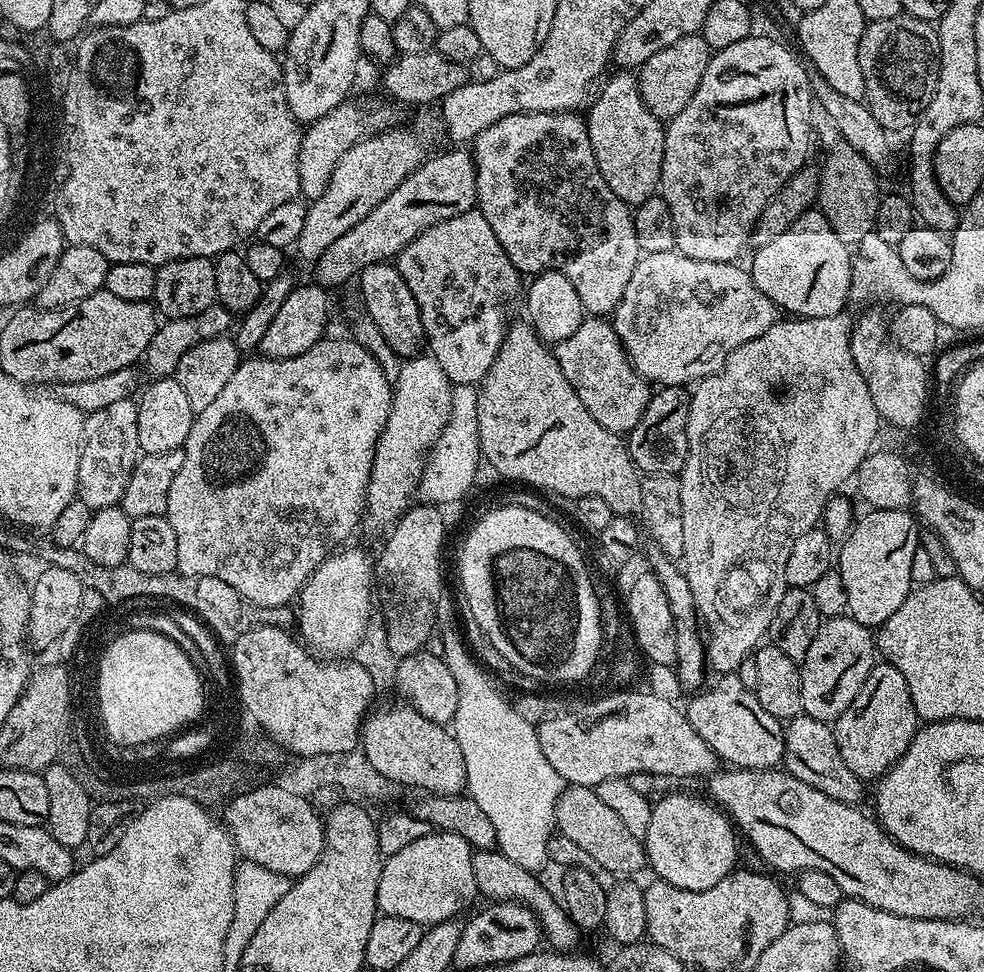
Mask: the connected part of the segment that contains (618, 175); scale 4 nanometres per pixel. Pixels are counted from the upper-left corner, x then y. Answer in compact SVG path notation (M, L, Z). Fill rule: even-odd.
M616 70L613 73L612 77L609 75L599 85L600 93L592 109L586 112L588 133L590 144L594 146L594 156L598 158L598 168L602 170L602 178L606 178L606 186L610 186L610 190L614 190L614 194L618 194L624 204L635 206L657 195L660 187L665 125L646 106L646 102L642 102L639 79L628 70Z

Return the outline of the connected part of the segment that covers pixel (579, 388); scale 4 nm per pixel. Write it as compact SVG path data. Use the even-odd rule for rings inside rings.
M589 315L582 322L582 326L578 326L574 334L570 334L570 338L555 345L554 351L558 358L558 366L562 366L562 374L566 374L570 386L574 386L578 398L582 398L582 406L590 410L590 418L594 418L598 426L606 426L606 430L617 434L627 434L638 426L648 401L652 399L653 389L649 381L637 374L636 367L628 361L628 351L618 338L611 319Z

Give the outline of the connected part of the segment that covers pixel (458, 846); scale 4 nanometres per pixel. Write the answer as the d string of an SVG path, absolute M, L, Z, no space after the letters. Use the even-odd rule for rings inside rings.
M433 830L430 834L418 838L418 842L410 842L408 846L384 860L382 874L378 878L377 909L385 916L410 918L410 922L418 922L425 926L459 917L459 912L478 896L472 865L473 851L466 838L458 838L458 834L449 832Z

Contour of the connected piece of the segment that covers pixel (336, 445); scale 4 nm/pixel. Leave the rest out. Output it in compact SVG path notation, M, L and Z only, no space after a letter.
M325 338L306 354L294 358L270 360L259 358L245 359L234 370L230 382L222 389L222 394L206 406L206 410L195 413L190 434L184 443L184 461L182 470L170 486L167 517L170 526L174 526L174 538L178 542L178 562L176 572L186 576L209 576L222 578L226 586L234 586L245 600L252 601L260 608L283 608L297 599L304 583L316 572L316 567L327 560L333 552L345 543L344 539L355 530L366 516L368 503L368 479L372 473L372 463L376 453L376 443L388 421L392 405L393 381L378 366L378 362L360 344L351 338L331 340Z

